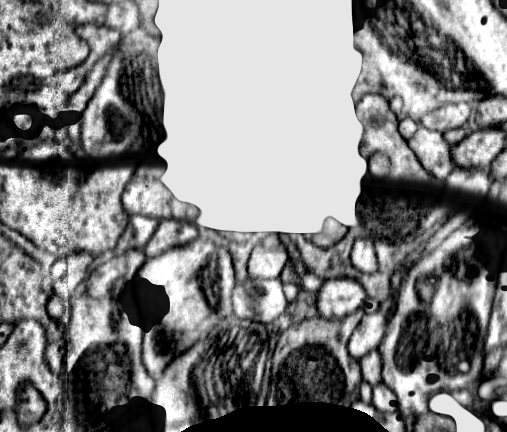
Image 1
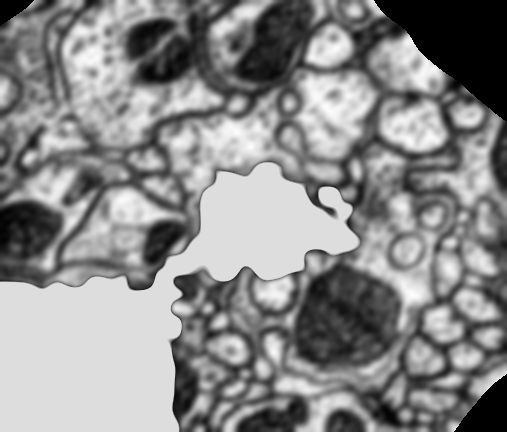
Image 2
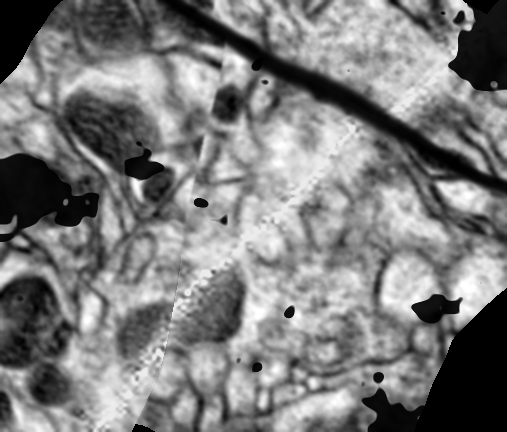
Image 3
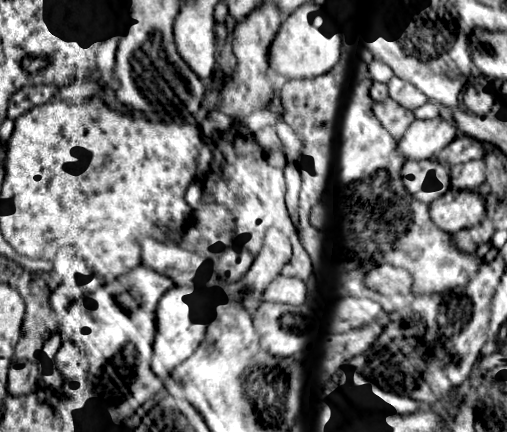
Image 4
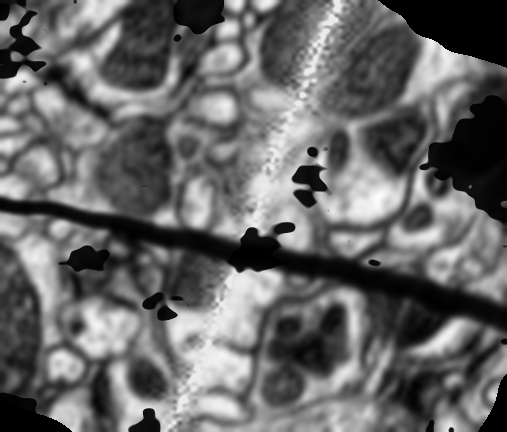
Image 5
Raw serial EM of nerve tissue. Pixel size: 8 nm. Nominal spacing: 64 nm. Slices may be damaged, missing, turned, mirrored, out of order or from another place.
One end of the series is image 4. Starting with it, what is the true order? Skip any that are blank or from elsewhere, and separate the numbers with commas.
4, 3, 2, 1, 5

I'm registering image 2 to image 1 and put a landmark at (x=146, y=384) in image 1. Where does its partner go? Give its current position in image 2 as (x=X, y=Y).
(x=48, y=268)

